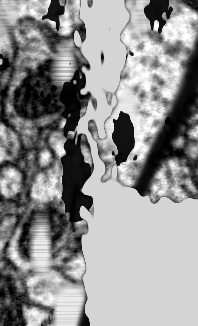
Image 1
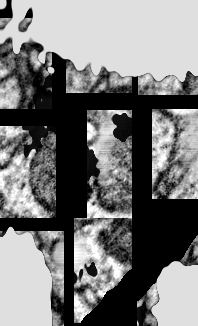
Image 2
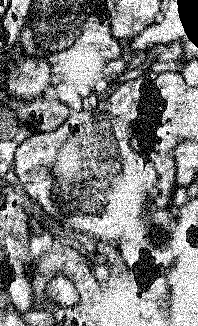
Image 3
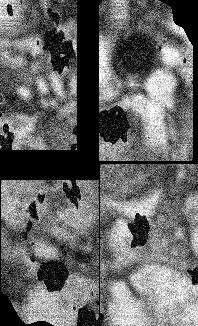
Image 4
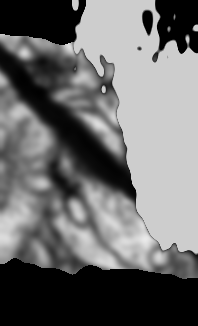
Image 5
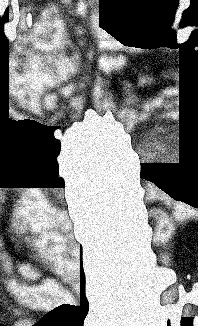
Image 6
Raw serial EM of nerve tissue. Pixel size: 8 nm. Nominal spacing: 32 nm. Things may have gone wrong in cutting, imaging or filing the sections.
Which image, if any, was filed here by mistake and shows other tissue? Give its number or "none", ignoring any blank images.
1

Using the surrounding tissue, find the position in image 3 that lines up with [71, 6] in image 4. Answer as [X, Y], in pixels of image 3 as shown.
[1, 58]

